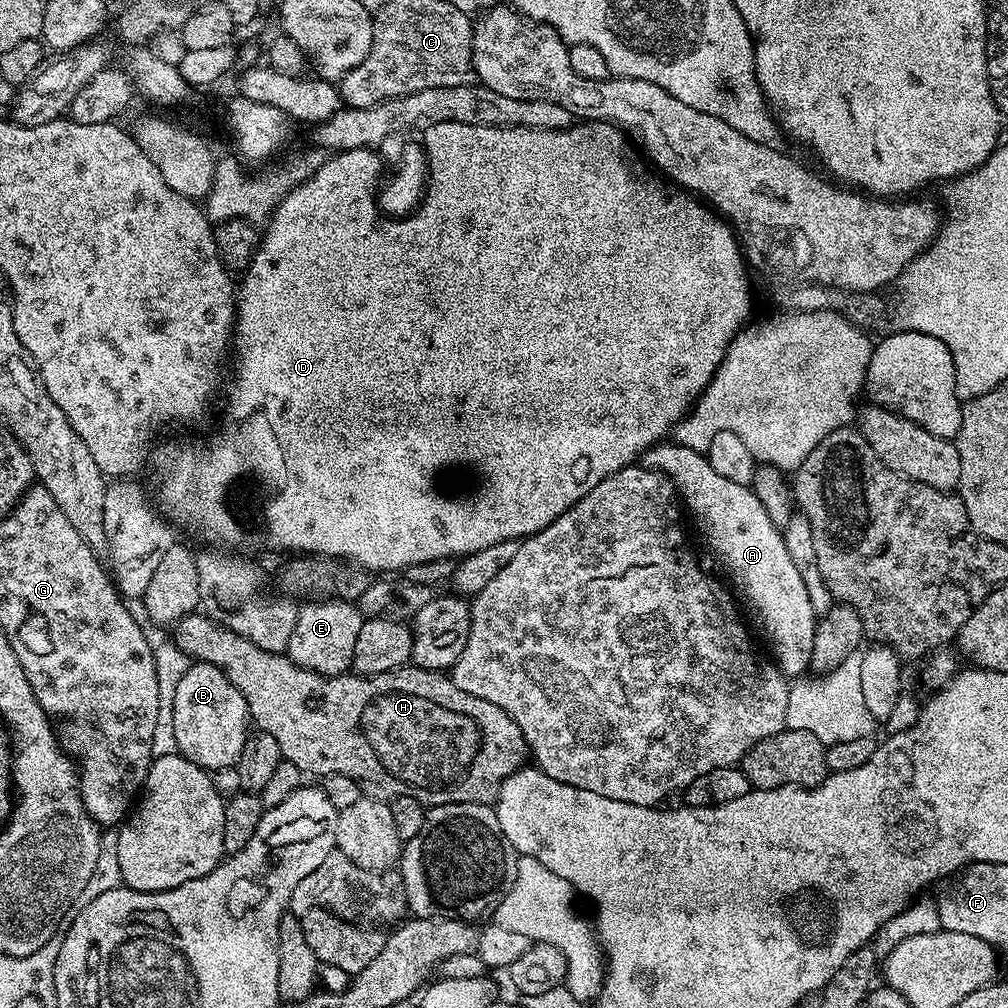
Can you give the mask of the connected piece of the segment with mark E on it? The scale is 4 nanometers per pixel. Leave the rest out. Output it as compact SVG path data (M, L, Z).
M310 600L301 603L286 654L293 664L308 668L320 676L343 676L351 669L354 638L358 638L358 630L362 630L365 619L359 607L350 600Z

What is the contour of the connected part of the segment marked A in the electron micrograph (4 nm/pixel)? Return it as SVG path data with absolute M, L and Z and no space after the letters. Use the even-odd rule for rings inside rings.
M675 442L656 444L644 453L642 460L647 467L664 473L672 481L683 507L692 511L709 550L716 555L717 562L728 571L729 578L740 587L745 602L752 607L752 612L756 615L769 646L772 647L771 655L780 671L788 678L803 677L803 672L807 673L812 663L814 630L818 615L811 608L810 596L806 594L806 586L802 586L802 576L798 574L794 562L790 559L790 550L786 550L783 531L776 528L774 522L770 522L766 510L762 510L762 502L758 502L751 487L730 482L730 478L722 478L722 474L716 473L714 466L710 466L705 453L695 452Z

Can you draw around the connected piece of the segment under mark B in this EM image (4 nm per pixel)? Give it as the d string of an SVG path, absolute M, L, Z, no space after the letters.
M193 663L182 674L178 690L174 690L172 715L176 752L209 773L239 765L240 755L250 735L250 717L246 698L213 664Z

